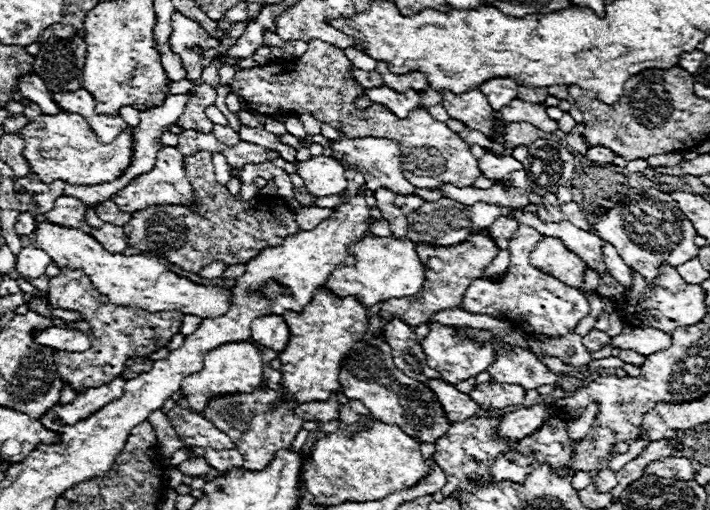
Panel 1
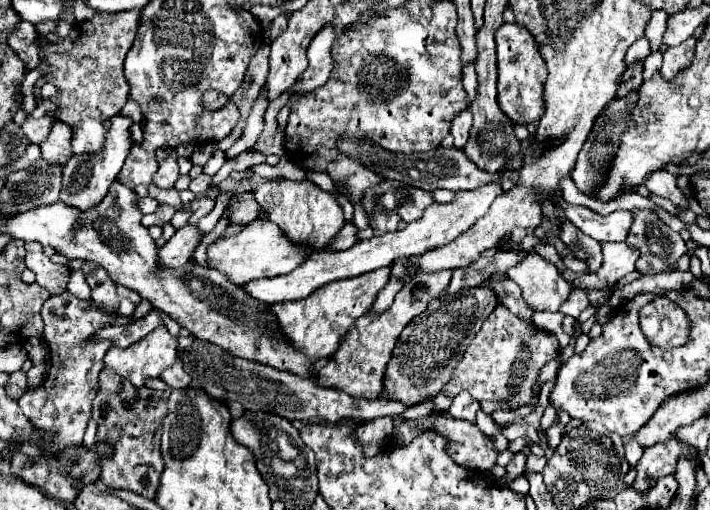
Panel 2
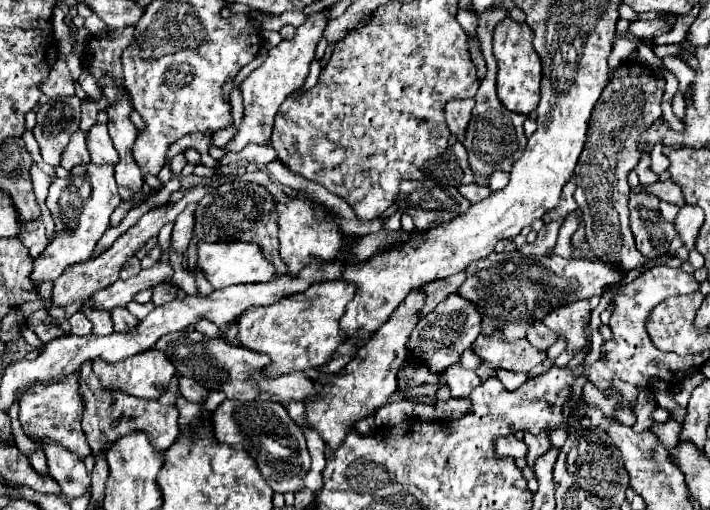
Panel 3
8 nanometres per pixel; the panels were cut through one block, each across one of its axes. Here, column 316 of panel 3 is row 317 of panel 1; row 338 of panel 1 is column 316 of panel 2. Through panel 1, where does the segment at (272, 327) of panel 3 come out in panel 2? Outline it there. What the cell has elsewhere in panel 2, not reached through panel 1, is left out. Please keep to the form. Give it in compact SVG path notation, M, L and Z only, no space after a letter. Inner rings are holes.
M380 268L378 272L366 272L366 276L354 276L354 280L338 280L334 284L326 284L326 288L318 288L318 292L312 292L298 302L278 302L272 306L272 310L278 316L282 332L290 338L294 348L316 362L332 356L338 350L348 328L354 326L358 316L372 308L378 292L386 286L388 280L390 268Z

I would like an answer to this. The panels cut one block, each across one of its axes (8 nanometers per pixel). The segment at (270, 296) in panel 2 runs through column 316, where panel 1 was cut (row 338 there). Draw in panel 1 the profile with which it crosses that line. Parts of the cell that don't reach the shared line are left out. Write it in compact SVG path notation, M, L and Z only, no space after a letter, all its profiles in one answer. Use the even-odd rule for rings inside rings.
M262 316L252 322L252 340L272 348L276 352L282 352L288 344L290 330L282 316Z

